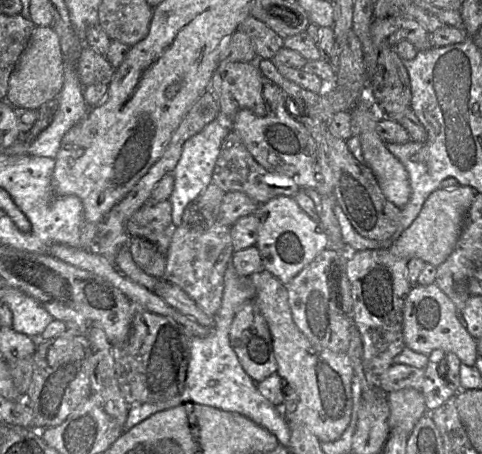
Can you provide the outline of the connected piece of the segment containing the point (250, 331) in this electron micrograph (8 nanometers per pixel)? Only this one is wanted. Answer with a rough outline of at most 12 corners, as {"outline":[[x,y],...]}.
{"outline":[[255,300],[235,314],[230,343],[256,383],[277,372]]}

